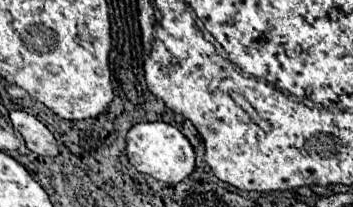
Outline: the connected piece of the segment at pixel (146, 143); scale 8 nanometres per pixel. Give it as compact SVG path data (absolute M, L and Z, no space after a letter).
M143 122L135 124L127 132L127 156L129 162L143 174L149 174L161 182L183 182L195 170L195 152L191 142L175 126L167 122Z

